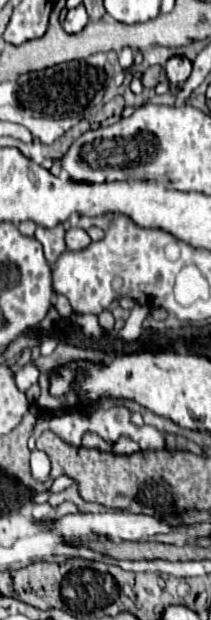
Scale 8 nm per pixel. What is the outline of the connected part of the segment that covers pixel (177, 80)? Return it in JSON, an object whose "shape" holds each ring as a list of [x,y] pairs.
{"shape":[[[174,55],[166,63],[166,75],[174,87],[182,85],[190,77],[190,71],[192,71],[192,61],[182,55]]]}

